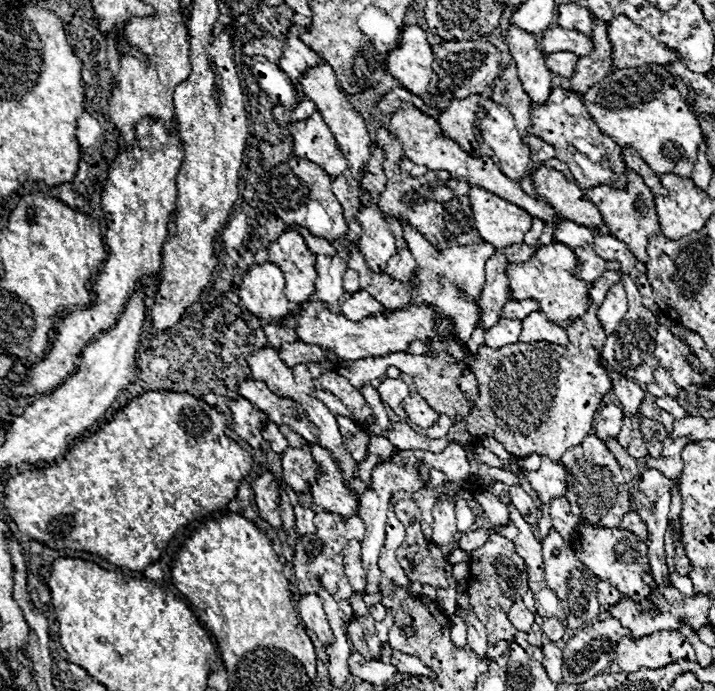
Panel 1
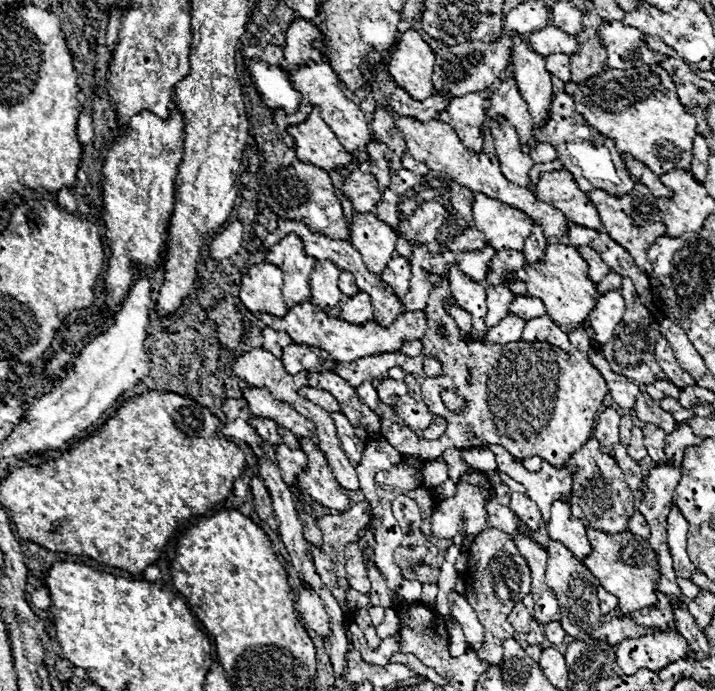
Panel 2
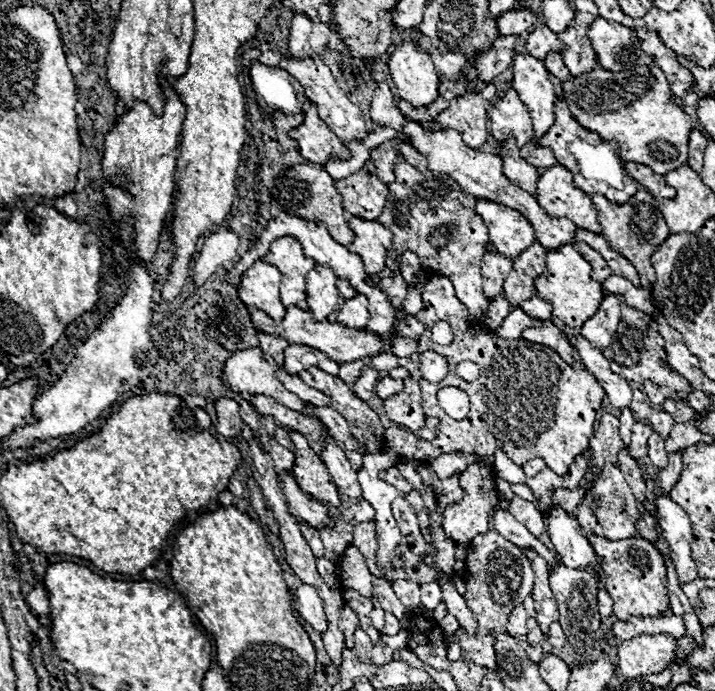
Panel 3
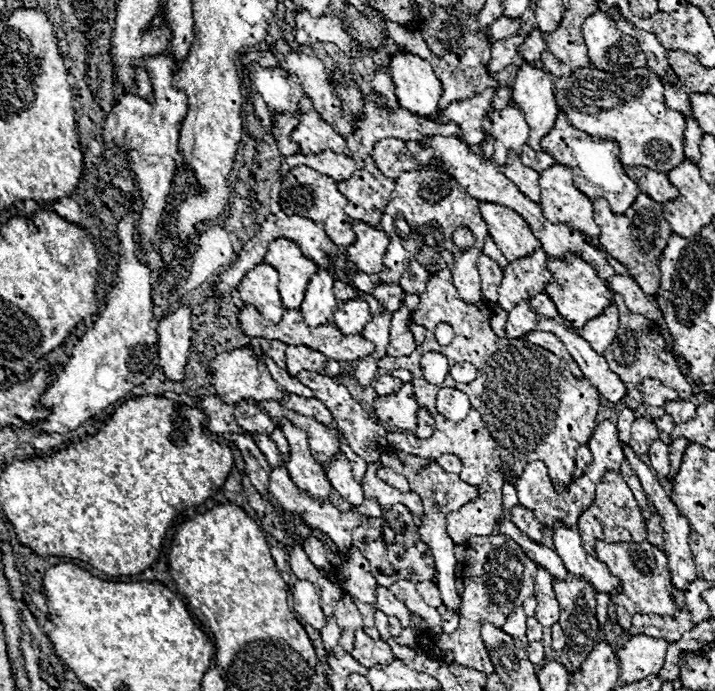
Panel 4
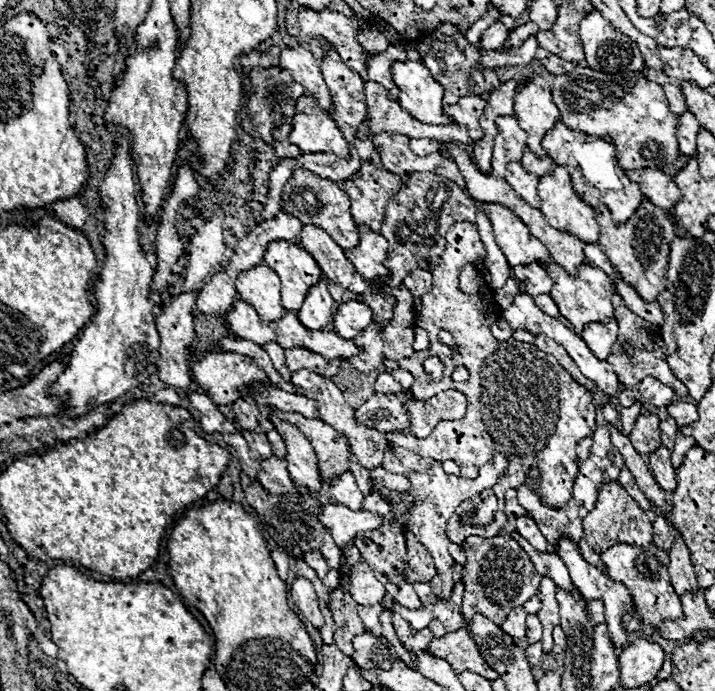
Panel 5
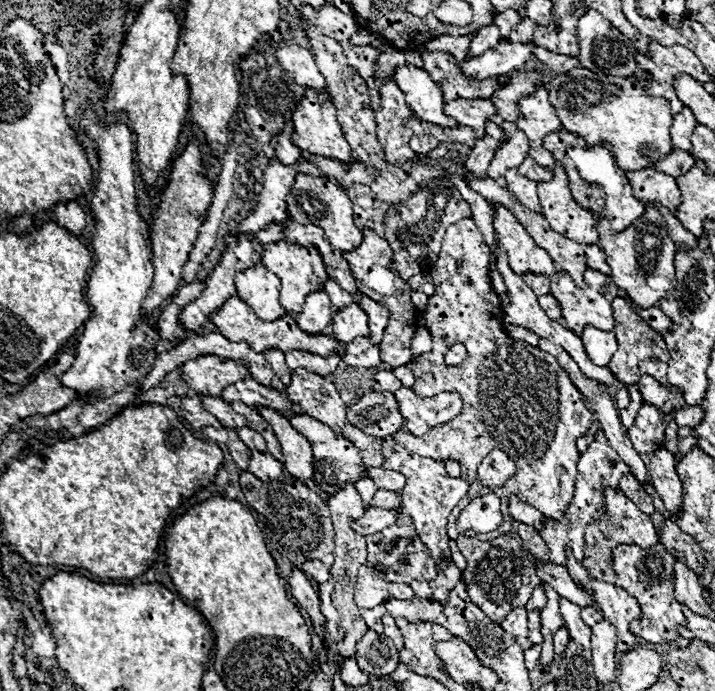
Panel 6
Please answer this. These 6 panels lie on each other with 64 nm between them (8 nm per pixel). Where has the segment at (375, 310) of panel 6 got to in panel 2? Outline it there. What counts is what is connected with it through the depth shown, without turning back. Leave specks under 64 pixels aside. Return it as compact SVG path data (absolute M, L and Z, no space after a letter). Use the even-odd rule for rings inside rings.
M394 256L390 262L388 262L388 266L386 266L386 270L382 272L382 276L380 276L392 290L394 290L394 294L402 300L404 296L406 296L406 292L408 292L408 280L410 280L410 262L406 260L406 258L402 258L402 256Z

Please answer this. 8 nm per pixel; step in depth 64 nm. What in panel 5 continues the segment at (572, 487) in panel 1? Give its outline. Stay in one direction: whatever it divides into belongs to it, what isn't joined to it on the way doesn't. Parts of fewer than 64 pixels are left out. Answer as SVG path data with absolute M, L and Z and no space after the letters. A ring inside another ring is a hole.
M608 482L600 488L596 508L584 518L584 536L592 538L594 548L601 548L601 552L618 542L648 546L652 544L652 524L646 512L638 508L638 504L628 496L628 492L618 482Z

